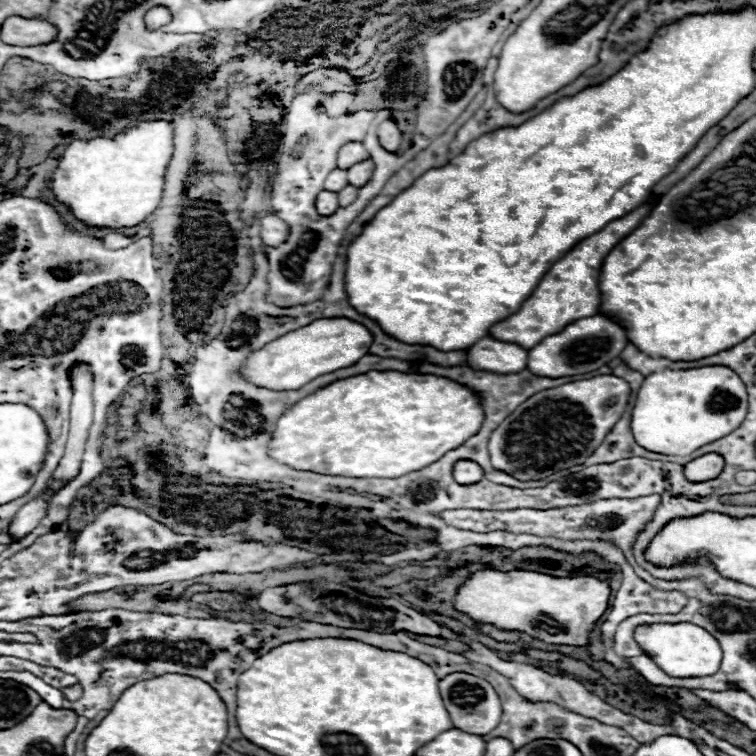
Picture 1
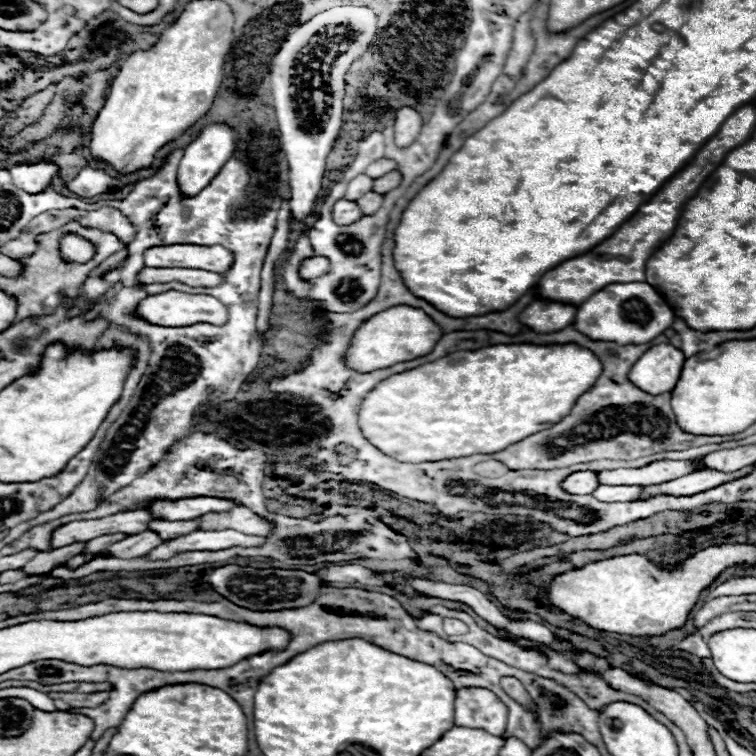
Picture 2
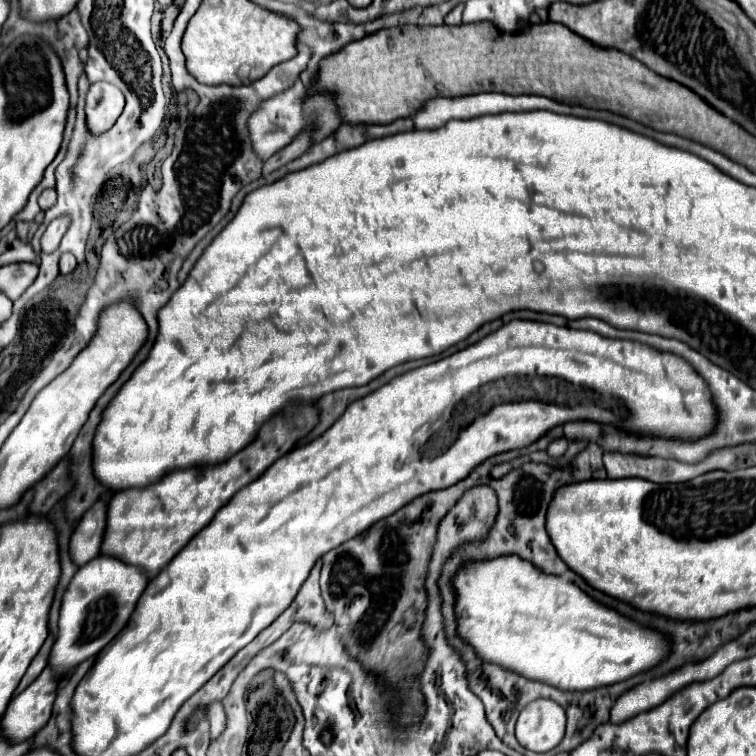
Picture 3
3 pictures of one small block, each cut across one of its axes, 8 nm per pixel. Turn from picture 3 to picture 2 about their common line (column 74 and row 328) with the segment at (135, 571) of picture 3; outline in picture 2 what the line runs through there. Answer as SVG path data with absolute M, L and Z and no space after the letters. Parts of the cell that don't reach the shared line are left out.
M610 284L578 306L574 328L590 340L616 344L646 344L674 322L674 312L650 284Z

